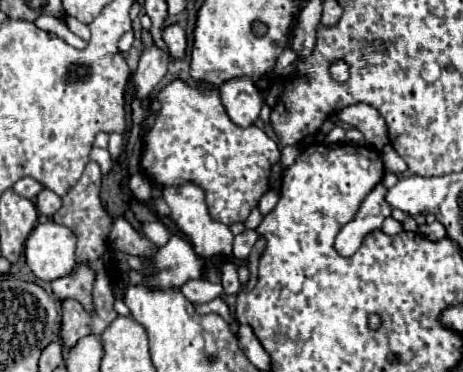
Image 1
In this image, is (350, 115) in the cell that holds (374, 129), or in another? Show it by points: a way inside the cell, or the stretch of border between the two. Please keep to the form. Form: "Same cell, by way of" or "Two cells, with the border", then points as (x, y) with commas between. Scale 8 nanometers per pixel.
Same cell, by way of (370, 115)

